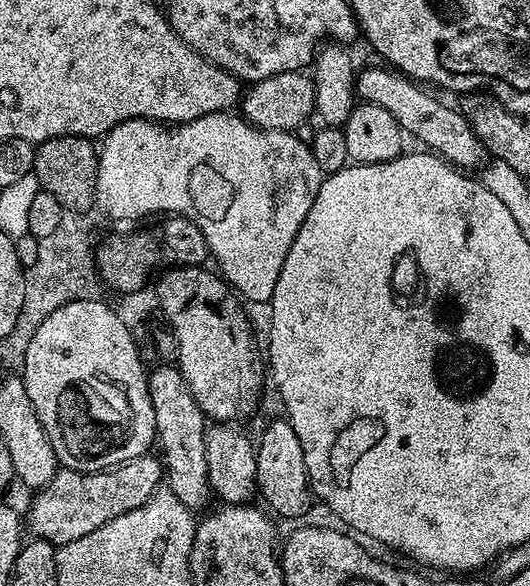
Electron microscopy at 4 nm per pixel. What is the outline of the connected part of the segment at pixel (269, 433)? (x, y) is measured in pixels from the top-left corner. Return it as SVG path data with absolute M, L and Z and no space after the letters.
M271 422L263 430L255 446L255 485L258 497L264 498L266 509L272 515L283 518L299 518L313 502L313 495L307 481L307 469L301 452L301 440L293 432L290 422Z

